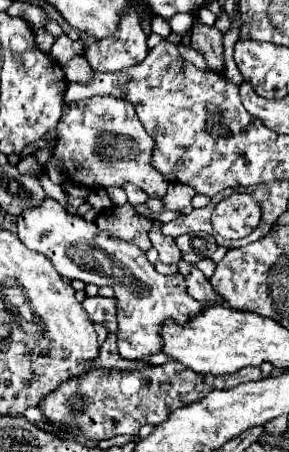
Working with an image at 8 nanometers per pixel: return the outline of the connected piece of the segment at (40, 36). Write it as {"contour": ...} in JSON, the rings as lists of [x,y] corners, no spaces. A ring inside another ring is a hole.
{"contour":[[[37,29],[37,31],[35,31],[35,37],[37,37],[37,47],[41,47],[43,51],[47,51],[47,53],[49,53],[49,49],[51,49],[51,45],[53,45],[55,37],[53,37],[53,35],[49,35],[45,29]]]}

